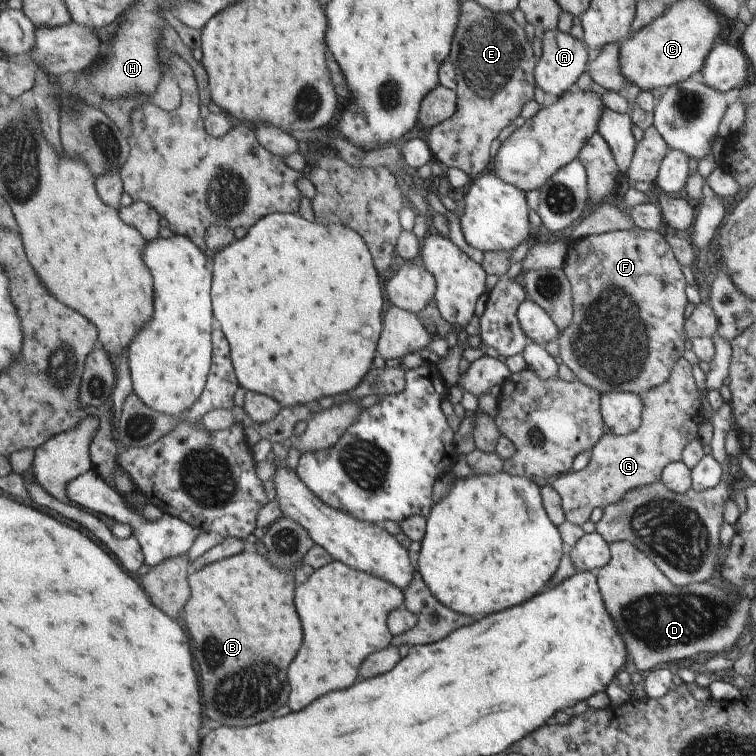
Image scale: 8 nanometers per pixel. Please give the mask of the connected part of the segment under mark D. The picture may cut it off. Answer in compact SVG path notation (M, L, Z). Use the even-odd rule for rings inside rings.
M627 540L611 543L610 551L611 560L597 571L598 584L605 604L625 638L629 660L642 675L655 667L666 666L668 662L675 662L675 666L692 665L697 654L723 655L746 632L751 602L742 592L731 590L727 585L711 586L704 581L681 587L674 585L645 553Z

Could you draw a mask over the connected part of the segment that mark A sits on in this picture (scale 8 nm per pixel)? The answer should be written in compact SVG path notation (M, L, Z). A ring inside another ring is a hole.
M549 30L543 34L543 45L540 49L540 59L536 68L536 83L554 99L560 98L575 89L577 80L588 72L591 64L590 50L584 40L577 40L573 34L561 30Z

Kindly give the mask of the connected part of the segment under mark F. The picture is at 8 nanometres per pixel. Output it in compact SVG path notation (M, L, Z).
M635 227L634 229L629 228L629 230L615 230L603 234L592 234L591 236L574 240L568 247L564 270L572 284L575 314L571 326L565 332L560 333L558 339L560 347L559 356L562 362L576 375L576 378L584 381L585 384L595 388L595 390L602 394L606 392L632 392L639 395L667 382L667 378L672 372L673 364L683 354L686 333L683 332L683 308L685 308L687 302L685 302L685 292L683 292L685 290L683 274L681 274L679 264L677 264L673 254L671 254L671 248L667 246L667 242L663 240L663 236L659 234L659 231Z

